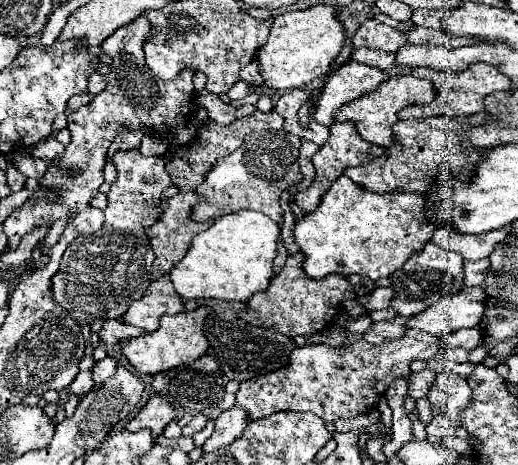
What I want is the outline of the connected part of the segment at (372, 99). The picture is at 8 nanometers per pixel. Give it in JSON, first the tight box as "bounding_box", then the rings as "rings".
{"bounding_box":[335,74,435,148],"rings":[[[411,74],[405,76],[393,76],[389,80],[385,80],[377,90],[371,90],[367,94],[363,94],[359,100],[353,100],[351,104],[343,104],[343,108],[339,108],[335,112],[335,120],[337,122],[353,122],[359,136],[371,144],[389,148],[393,144],[393,130],[391,126],[397,122],[397,112],[403,110],[405,106],[411,104],[425,104],[425,102],[433,102],[435,98],[435,90],[431,86],[431,80],[419,80]]]}

